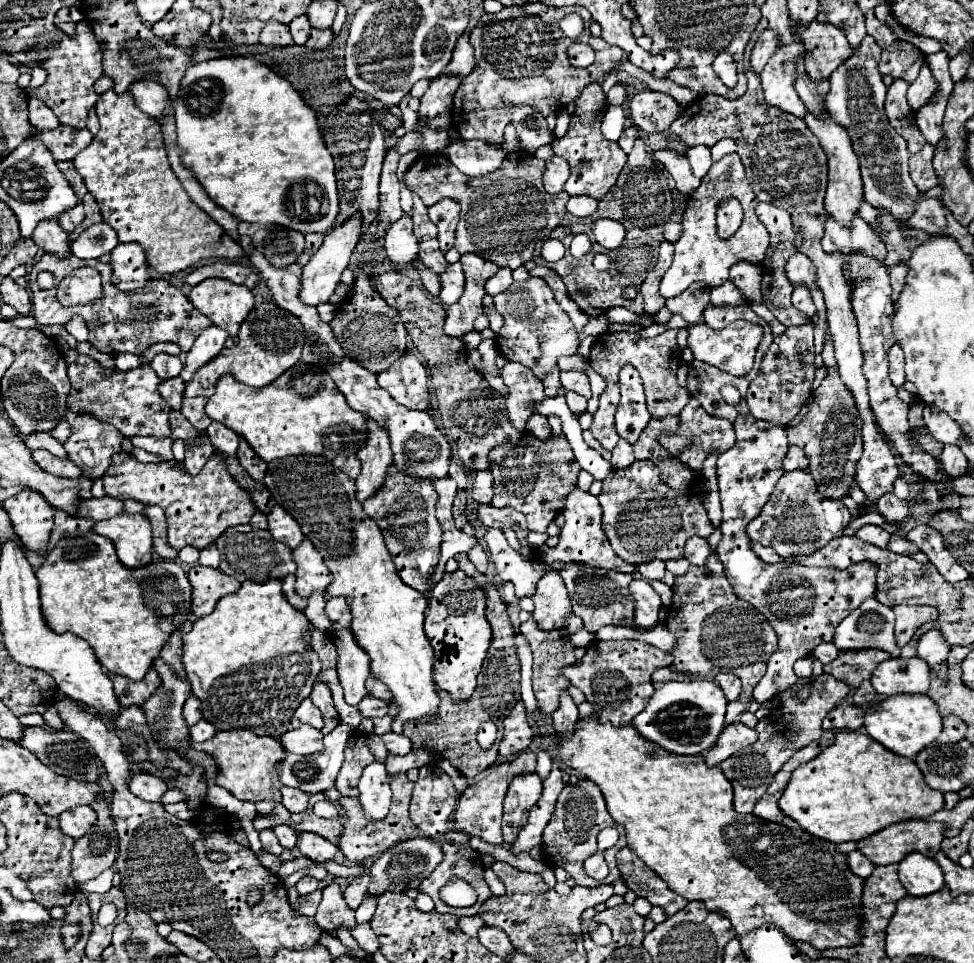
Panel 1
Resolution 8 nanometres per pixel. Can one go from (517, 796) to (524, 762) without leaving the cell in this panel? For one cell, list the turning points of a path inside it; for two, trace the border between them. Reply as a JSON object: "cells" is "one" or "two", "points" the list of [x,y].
{"cells":"two","points":[[504,842],[501,821],[503,818],[503,803],[508,786],[514,776],[535,771]]}

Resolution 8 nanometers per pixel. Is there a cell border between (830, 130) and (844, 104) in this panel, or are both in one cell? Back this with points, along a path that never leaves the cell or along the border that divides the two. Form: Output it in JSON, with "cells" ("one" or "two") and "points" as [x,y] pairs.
{"cells":"two","points":[[825,109],[831,113],[836,122],[839,122],[848,130],[854,152],[858,155],[864,199]]}

